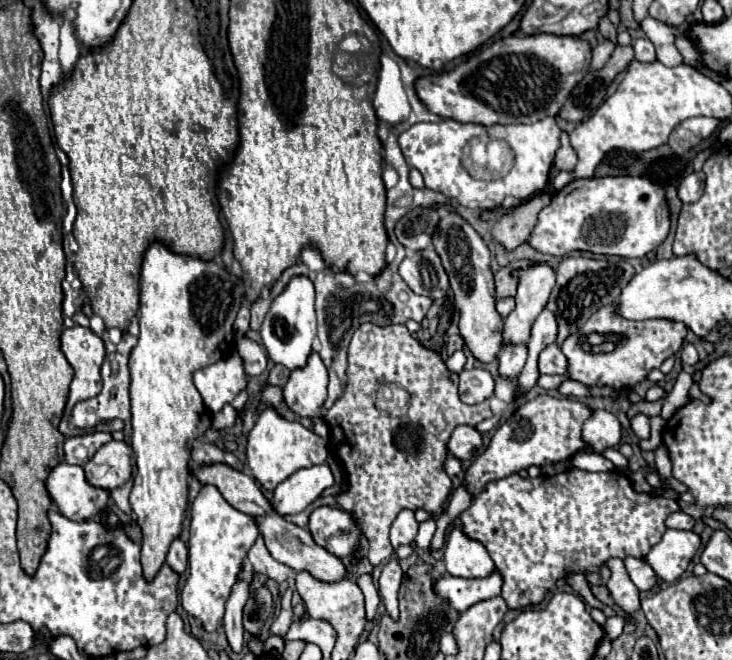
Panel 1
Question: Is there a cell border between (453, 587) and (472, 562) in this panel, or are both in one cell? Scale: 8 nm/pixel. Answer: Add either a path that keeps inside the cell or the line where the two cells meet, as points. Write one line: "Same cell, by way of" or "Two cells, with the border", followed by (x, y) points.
Two cells, with the border (449, 575), (461, 578), (484, 578), (485, 576), (489, 576), (489, 574), (496, 569)

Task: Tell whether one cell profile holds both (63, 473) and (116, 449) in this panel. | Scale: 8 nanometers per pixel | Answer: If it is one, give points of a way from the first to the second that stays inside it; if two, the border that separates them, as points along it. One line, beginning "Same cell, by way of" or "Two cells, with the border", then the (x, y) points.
Two cells, with the border (84, 466), (84, 471), (87, 480), (89, 481), (89, 484), (92, 484), (93, 486), (98, 486), (99, 488), (106, 488), (107, 490), (111, 491)

